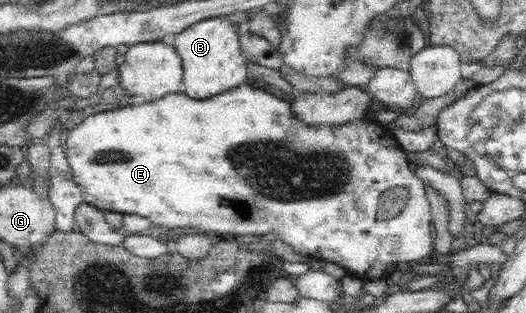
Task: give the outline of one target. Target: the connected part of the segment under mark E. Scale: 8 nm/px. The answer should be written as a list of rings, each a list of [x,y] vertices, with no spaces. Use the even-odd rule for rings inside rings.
[[[250,81],[242,83],[238,88],[230,89],[224,94],[208,98],[206,100],[194,100],[188,98],[182,91],[173,93],[157,102],[143,103],[139,105],[126,105],[109,111],[94,113],[84,120],[68,134],[65,156],[69,165],[70,174],[77,188],[82,192],[83,201],[103,212],[118,212],[122,214],[139,214],[150,219],[154,230],[168,226],[168,228],[184,228],[192,234],[234,235],[260,239],[263,235],[272,234],[273,238],[280,239],[286,246],[290,246],[296,254],[322,260],[330,264],[337,264],[346,270],[349,277],[356,278],[364,283],[385,280],[390,276],[391,271],[404,268],[416,263],[424,256],[433,256],[433,243],[430,237],[431,210],[426,193],[424,193],[423,182],[410,170],[409,157],[400,144],[395,140],[393,132],[388,126],[382,126],[377,120],[363,116],[358,120],[348,121],[346,124],[332,125],[320,124],[310,125],[300,120],[292,109],[292,103],[270,94],[261,88],[254,86]],[[392,184],[402,184],[410,192],[404,210],[388,220],[378,220],[378,200],[380,196],[392,188]]]

